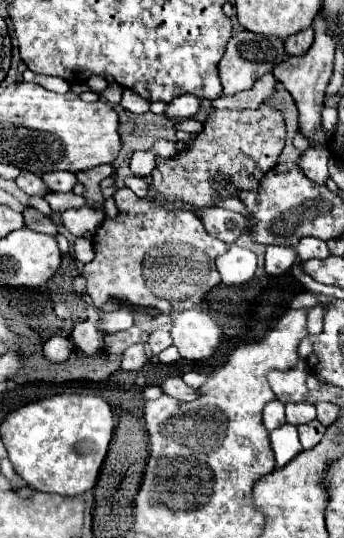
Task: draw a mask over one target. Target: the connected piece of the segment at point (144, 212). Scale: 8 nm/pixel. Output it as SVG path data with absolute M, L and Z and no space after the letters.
M128 187L118 189L114 199L118 217L104 219L98 227L92 239L96 257L82 267L92 303L100 309L108 299L118 299L130 305L154 307L166 315L198 307L206 293L220 283L214 259L228 245L208 235L200 219L188 209L140 199Z

